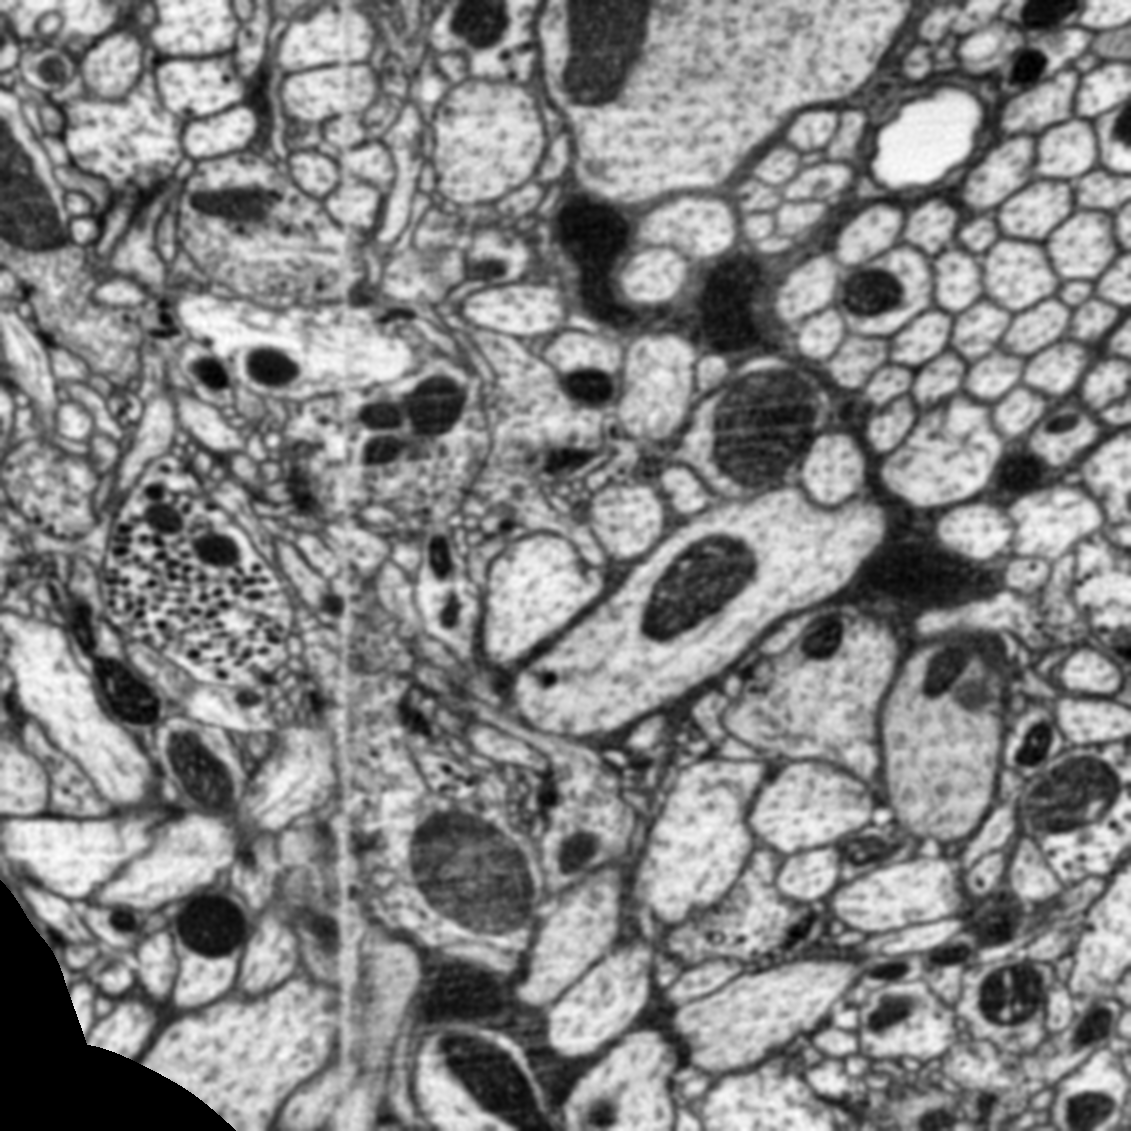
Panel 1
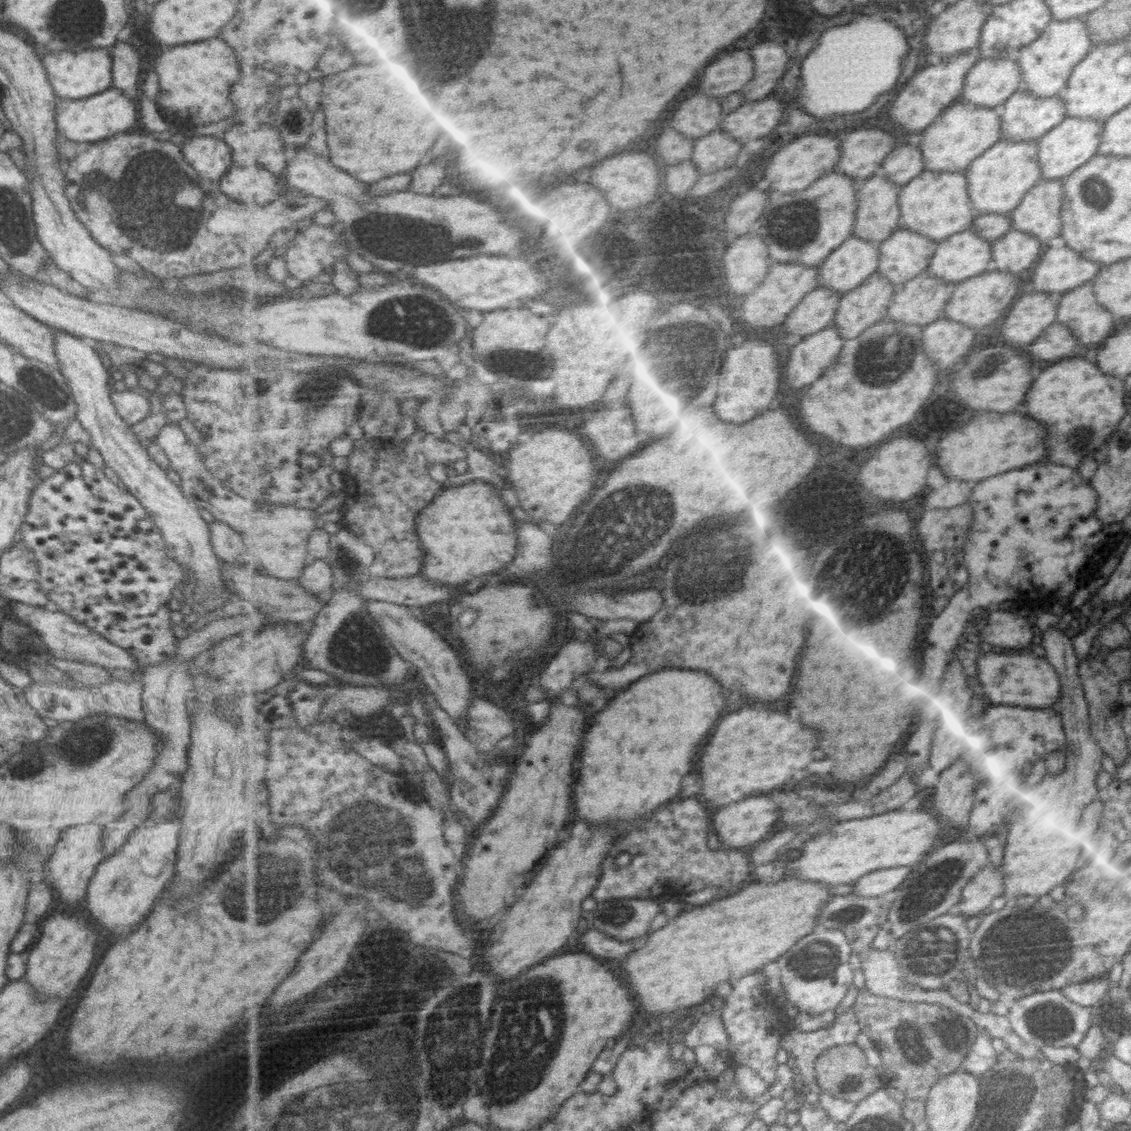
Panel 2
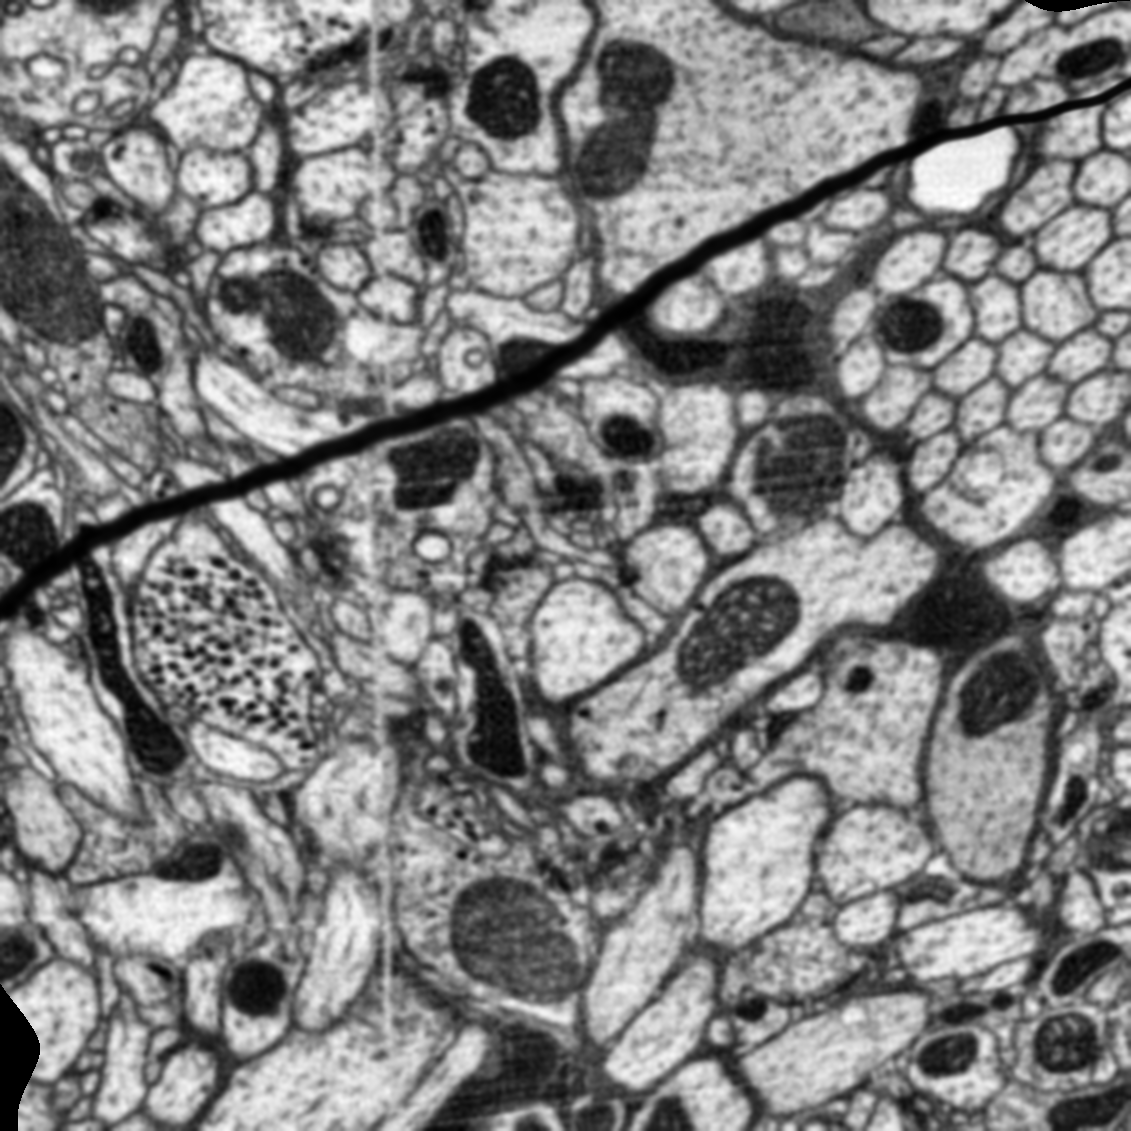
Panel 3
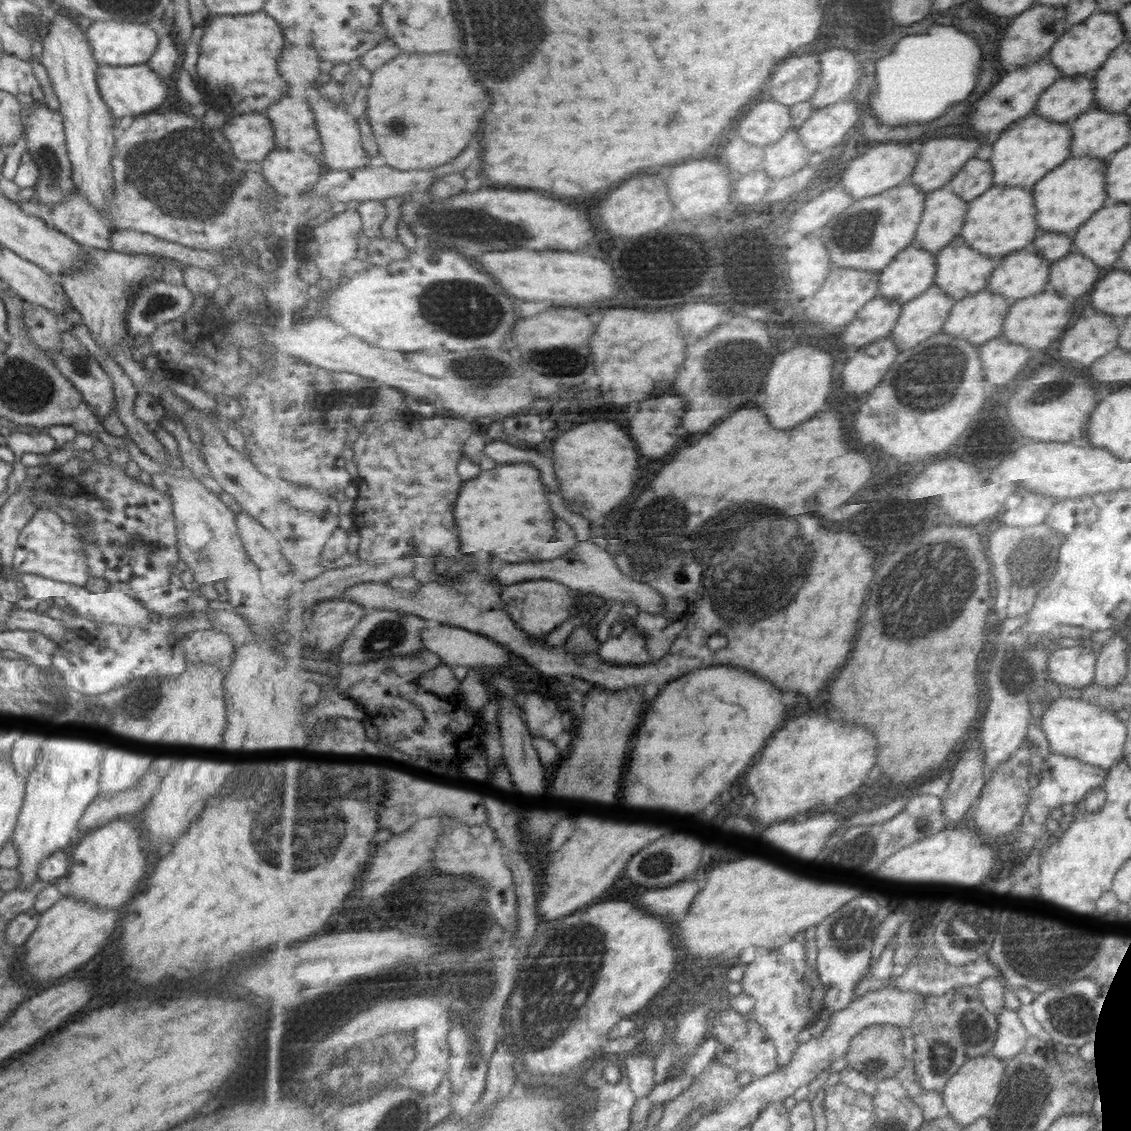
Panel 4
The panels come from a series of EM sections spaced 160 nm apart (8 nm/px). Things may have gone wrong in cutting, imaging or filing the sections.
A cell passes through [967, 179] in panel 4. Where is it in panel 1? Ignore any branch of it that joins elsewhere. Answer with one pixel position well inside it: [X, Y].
[979, 234]

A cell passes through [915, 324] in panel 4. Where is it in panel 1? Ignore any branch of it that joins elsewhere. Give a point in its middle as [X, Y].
[947, 375]

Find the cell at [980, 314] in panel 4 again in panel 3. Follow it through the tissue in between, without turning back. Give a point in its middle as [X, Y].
[1042, 403]

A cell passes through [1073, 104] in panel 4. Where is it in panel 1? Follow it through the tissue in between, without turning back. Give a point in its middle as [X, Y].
[1070, 151]

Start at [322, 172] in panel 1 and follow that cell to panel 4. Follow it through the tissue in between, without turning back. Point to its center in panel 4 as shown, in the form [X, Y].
[252, 137]

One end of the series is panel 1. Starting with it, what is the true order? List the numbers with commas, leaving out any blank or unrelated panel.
1, 3, 2, 4

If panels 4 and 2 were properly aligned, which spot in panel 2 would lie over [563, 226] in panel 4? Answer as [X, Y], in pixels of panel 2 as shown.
[523, 233]

